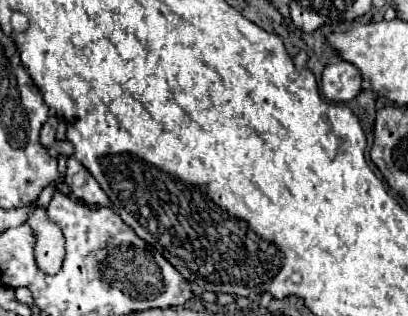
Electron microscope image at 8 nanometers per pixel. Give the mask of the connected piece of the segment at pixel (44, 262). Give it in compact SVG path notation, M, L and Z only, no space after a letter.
M33 207L27 225L35 235L35 263L47 275L59 273L65 257L65 241L61 229L47 217L45 207Z

